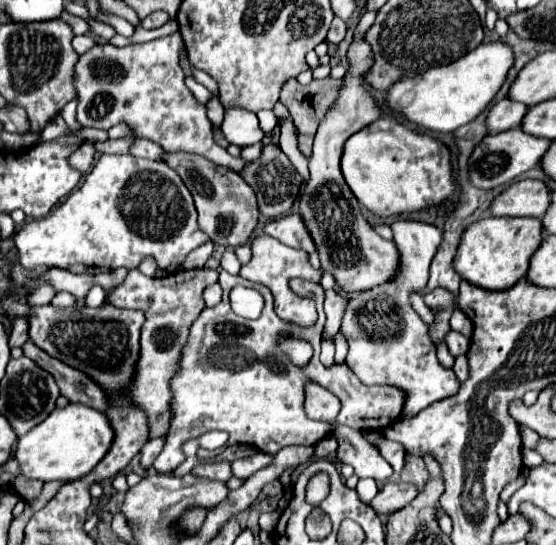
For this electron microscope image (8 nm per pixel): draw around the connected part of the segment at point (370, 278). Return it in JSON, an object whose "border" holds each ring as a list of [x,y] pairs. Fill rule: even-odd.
{"border":[[[365,38],[351,40],[347,60],[349,70],[343,78],[339,98],[335,106],[327,110],[313,142],[313,156],[309,158],[311,178],[301,196],[301,216],[317,244],[323,272],[331,272],[337,278],[341,290],[361,292],[373,286],[381,286],[381,282],[391,282],[391,278],[395,278],[395,274],[399,272],[399,252],[393,242],[383,240],[361,216],[361,206],[341,174],[339,162],[347,138],[381,116],[381,106],[365,88],[365,76],[373,66],[373,52],[369,42]]]}

